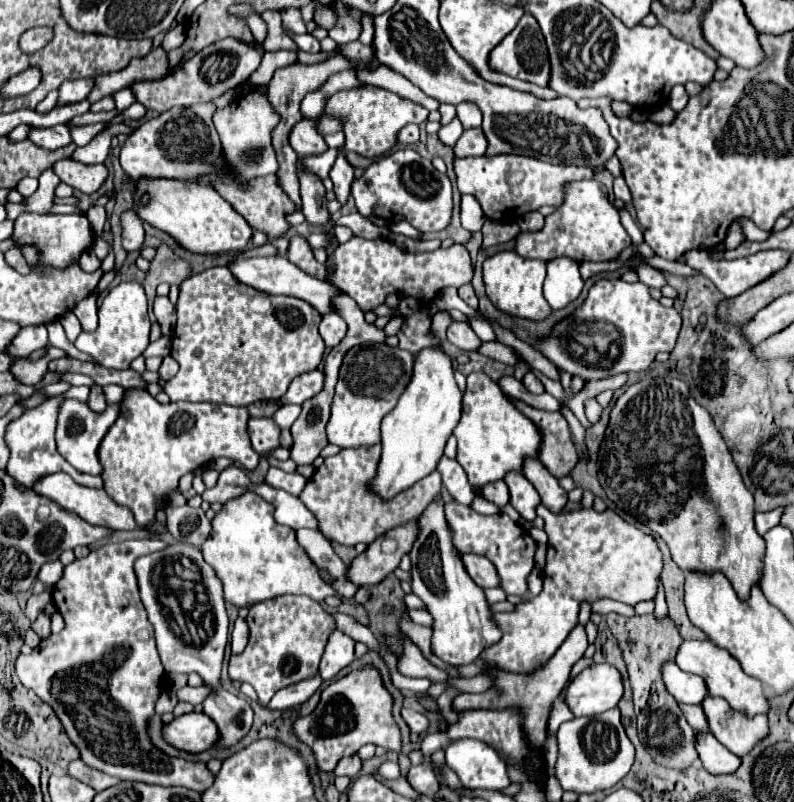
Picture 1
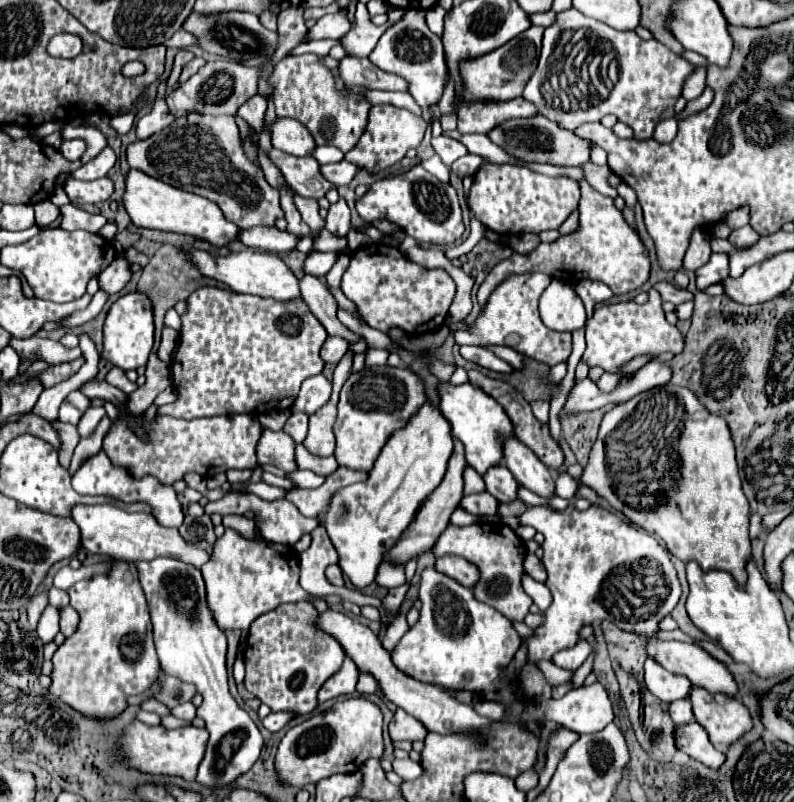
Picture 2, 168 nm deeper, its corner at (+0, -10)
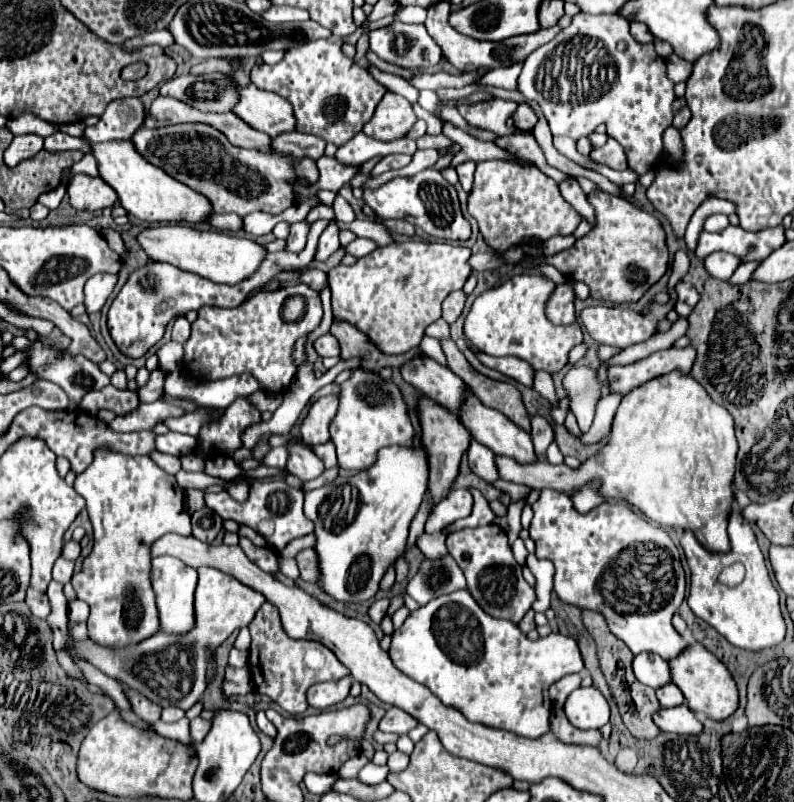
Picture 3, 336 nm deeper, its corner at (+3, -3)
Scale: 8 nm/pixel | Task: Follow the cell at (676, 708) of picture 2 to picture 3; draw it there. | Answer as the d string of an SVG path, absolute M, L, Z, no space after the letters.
M667 683L665 687L657 689L657 699L661 707L677 707L685 701L683 693L679 691L679 687L675 683Z

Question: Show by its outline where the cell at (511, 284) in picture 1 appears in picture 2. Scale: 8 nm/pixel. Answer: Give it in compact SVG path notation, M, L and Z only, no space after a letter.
M542 272L510 274L490 294L488 304L476 318L474 326L468 332L454 332L456 344L474 344L474 346L500 344L500 346L510 346L510 348L514 348L530 358L536 358L540 362L546 362L548 366L564 362L572 352L572 344L570 344L572 334L546 328L538 314L538 298L544 292L544 288L550 284L550 280L552 278Z

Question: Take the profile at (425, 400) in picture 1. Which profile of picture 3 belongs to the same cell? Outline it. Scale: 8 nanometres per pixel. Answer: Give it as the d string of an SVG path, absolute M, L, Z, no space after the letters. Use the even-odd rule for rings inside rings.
M385 447L379 451L379 463L361 471L355 477L337 477L333 483L319 487L307 493L305 499L305 515L315 523L315 553L317 553L317 567L319 579L317 585L329 597L341 603L363 603L379 591L379 583L389 567L405 553L409 525L415 513L419 511L423 493L427 489L427 453L425 449L415 447ZM347 485L351 489L347 489ZM351 491L357 493L353 501Z

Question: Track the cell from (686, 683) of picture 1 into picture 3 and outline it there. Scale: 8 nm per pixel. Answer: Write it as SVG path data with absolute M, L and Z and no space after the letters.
M639 653L633 657L633 673L637 681L643 685L649 685L653 689L659 689L671 681L669 665L665 659L659 659L655 653Z

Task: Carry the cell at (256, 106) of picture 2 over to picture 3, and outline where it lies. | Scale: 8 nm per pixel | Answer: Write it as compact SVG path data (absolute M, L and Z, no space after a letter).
M249 83L247 87L239 87L237 85L237 93L239 93L239 101L235 103L233 107L233 113L243 119L247 125L251 125L253 129L257 131L263 131L267 133L269 137L275 137L283 131L295 131L295 117L293 117L293 109L291 105L279 97L277 93L273 91L263 91L259 87L255 87L253 83Z

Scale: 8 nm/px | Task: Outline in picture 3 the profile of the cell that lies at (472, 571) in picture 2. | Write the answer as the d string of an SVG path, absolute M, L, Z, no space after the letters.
M421 533L417 543L415 543L421 553L429 559L439 559L443 555L447 555L447 547L445 547L445 535L443 533L433 533L433 535L427 535L427 533Z

